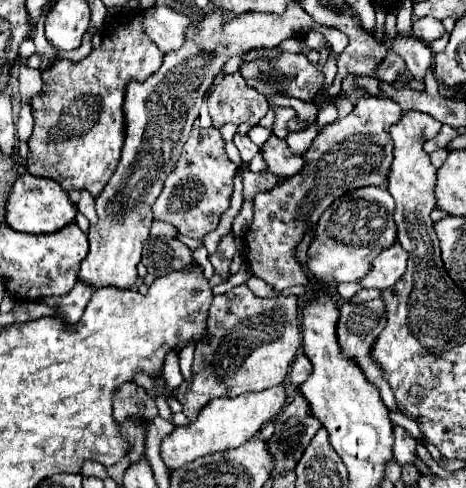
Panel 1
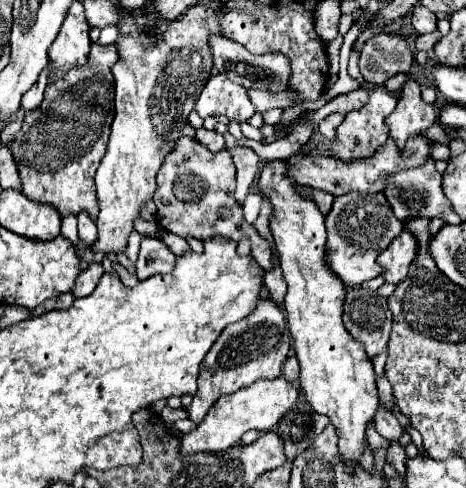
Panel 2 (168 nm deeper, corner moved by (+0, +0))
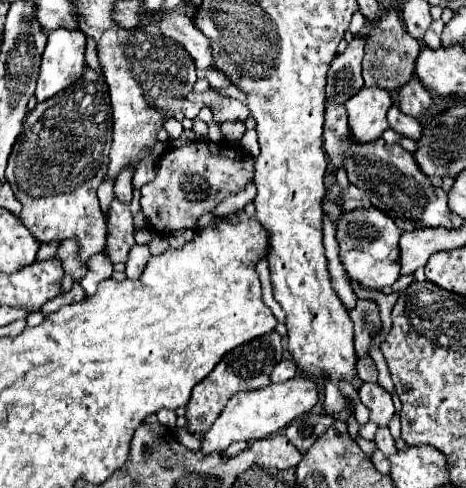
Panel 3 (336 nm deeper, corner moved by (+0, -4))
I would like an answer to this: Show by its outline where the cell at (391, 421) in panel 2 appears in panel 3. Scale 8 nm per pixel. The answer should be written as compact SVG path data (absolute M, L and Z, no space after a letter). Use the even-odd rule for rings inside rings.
M363 384L359 388L359 398L371 410L371 420L379 428L389 426L389 422L391 422L391 418L395 414L393 400L391 400L389 392L385 392L379 384Z

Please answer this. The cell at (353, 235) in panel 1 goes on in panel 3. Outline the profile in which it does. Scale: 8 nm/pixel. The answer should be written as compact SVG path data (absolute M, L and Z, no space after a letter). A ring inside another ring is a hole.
M357 208L343 212L337 220L337 242L339 242L339 258L355 282L359 282L363 288L381 290L385 286L391 286L399 278L399 236L403 230L389 220L381 210L377 208Z

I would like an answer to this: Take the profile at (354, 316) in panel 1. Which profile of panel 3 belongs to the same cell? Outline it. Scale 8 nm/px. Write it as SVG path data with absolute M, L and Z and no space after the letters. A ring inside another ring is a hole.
M357 300L357 306L349 312L349 318L355 324L355 350L359 358L369 356L373 336L381 332L379 308L373 300Z

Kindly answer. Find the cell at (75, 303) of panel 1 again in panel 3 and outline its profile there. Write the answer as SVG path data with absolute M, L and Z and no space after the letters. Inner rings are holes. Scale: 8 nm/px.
M95 254L89 260L89 270L87 270L85 278L81 278L81 282L79 282L85 290L85 296L93 296L99 282L103 282L105 278L111 278L111 274L113 274L111 260L105 254Z

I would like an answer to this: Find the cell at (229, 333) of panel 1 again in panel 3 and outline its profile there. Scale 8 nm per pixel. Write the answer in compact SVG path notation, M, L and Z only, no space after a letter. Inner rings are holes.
M273 330L265 336L259 336L251 342L245 342L237 348L233 348L229 354L225 354L221 358L221 362L211 370L211 374L201 380L193 392L191 392L191 400L187 404L187 414L185 418L189 420L189 426L187 430L191 434L195 432L207 432L213 422L217 420L217 416L221 414L221 410L225 408L227 400L239 392L239 390L257 390L257 388L265 388L271 384L269 376L271 376L271 370L275 368L275 364L279 364L283 358L283 344L281 344L281 336Z

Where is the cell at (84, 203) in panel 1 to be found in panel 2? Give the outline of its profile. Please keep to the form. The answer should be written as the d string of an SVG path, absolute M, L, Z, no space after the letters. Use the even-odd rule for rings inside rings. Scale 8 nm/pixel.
M85 214L77 216L77 220L79 220L79 240L87 248L93 246L97 242L97 226L95 226L95 222L89 220L89 216L85 216Z

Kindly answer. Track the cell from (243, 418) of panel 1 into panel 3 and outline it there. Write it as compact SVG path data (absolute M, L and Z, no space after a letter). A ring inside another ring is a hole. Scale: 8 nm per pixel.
M295 376L289 382L269 384L267 388L259 388L253 392L237 392L231 396L215 424L209 432L203 434L201 440L201 452L223 452L231 442L245 440L253 442L259 438L267 438L279 430L283 430L291 420L295 420L299 414L309 412L319 400L319 384L305 376Z

